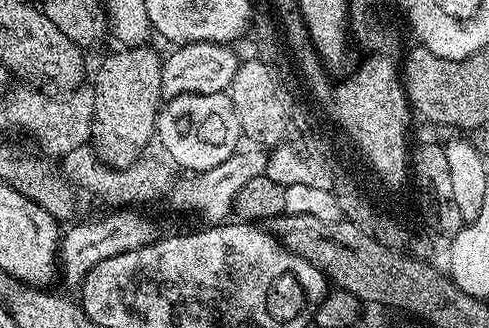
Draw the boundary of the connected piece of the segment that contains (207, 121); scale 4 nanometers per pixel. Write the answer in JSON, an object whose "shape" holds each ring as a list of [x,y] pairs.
{"shape":[[[227,93],[179,94],[167,99],[156,118],[156,138],[164,145],[165,152],[169,154],[167,157],[177,167],[180,165],[184,172],[218,168],[222,160],[236,153],[242,142],[238,116]]]}

